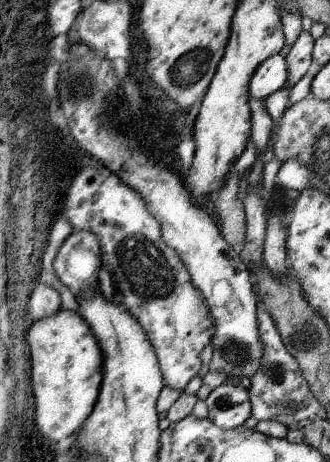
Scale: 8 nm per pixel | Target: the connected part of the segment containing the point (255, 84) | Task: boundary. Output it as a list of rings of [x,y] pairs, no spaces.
[[[274,55],[262,65],[258,65],[252,81],[250,81],[250,97],[264,101],[282,89],[284,81],[288,81],[288,63],[284,57]]]

